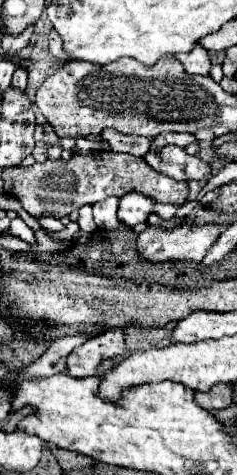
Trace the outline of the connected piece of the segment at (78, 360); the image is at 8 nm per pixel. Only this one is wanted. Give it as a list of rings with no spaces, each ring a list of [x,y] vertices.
[[[108,329],[68,355],[68,373],[72,377],[96,375],[96,369],[104,359],[124,357],[126,353],[124,329]]]

